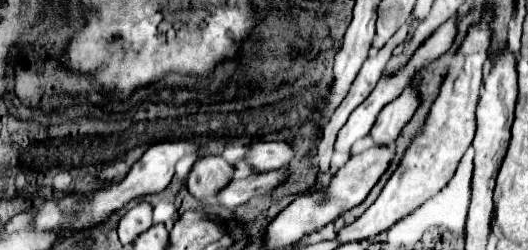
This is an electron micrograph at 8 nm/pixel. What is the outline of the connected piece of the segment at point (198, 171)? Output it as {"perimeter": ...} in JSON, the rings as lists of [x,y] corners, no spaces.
{"perimeter":[[[203,157],[195,163],[187,177],[187,187],[193,197],[215,197],[233,177],[235,167],[223,157]]]}

